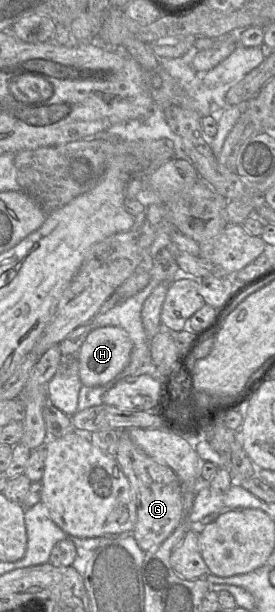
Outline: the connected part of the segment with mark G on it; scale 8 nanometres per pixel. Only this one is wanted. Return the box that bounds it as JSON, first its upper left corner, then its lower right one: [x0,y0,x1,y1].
[115,430,182,551]

